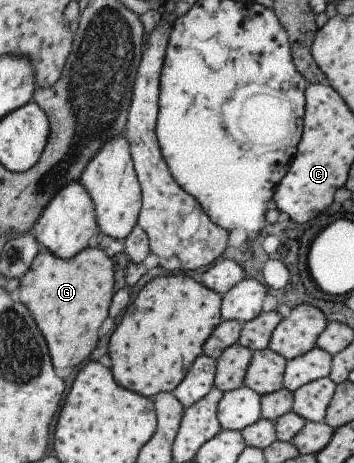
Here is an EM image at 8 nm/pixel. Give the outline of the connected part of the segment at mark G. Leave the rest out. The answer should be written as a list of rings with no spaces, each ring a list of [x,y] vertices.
[[[87,246],[72,259],[58,259],[41,249],[18,279],[18,301],[28,307],[40,333],[44,333],[44,341],[56,369],[82,363],[96,347],[96,331],[106,319],[112,297],[110,293],[113,293],[113,262],[98,247]]]

